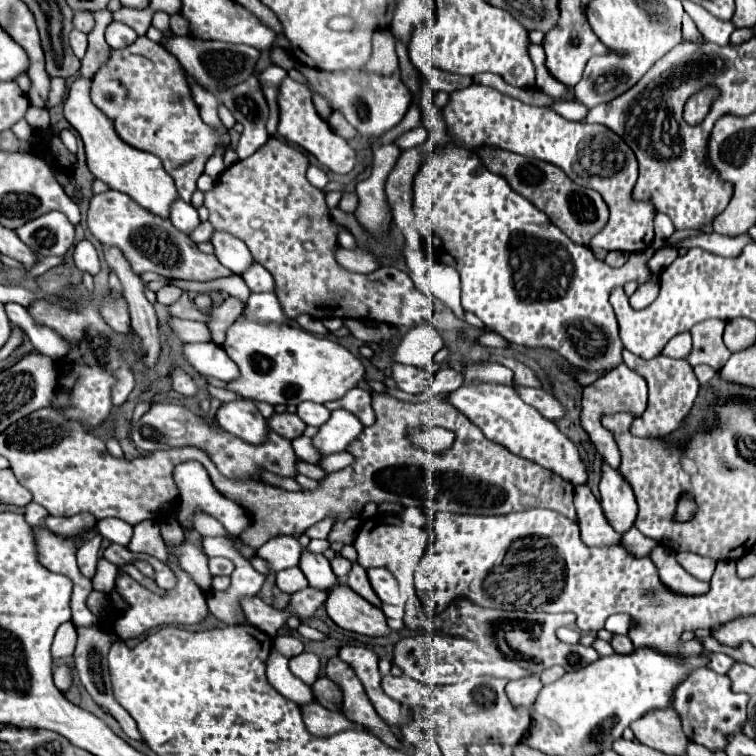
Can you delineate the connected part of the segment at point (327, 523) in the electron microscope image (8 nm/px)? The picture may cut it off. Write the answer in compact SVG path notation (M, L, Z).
M333 516L323 518L321 522L317 522L315 526L311 526L311 528L307 530L307 536L309 536L309 538L323 538L323 540L327 540L333 524L335 524L335 518L333 518Z

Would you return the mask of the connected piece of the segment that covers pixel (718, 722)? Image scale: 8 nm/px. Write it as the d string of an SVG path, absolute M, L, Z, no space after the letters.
M695 670L683 686L675 690L675 704L683 732L691 742L697 742L709 750L723 750L727 744L727 734L741 732L741 726L747 716L747 694L731 692L731 682L723 674L715 674L713 670Z

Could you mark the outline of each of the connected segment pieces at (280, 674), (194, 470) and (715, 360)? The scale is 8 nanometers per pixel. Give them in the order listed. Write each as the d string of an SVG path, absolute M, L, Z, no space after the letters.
M271 650L267 658L267 680L279 694L283 694L285 698L293 700L299 706L315 702L311 688L291 674L289 660L283 658L277 650Z
M183 462L183 464L179 464L175 468L175 472L173 472L173 478L175 478L175 482L179 486L179 492L181 492L181 504L179 504L177 522L179 522L179 526L183 530L193 530L193 516L199 510L203 510L203 512L211 514L213 518L217 518L225 526L225 530L229 534L233 534L233 536L239 536L243 532L243 528L247 528L247 524L249 524L247 512L241 506L237 506L235 502L231 502L225 496L217 494L217 490L211 486L207 470L199 462Z
M719 319L707 320L693 326L691 330L693 352L687 358L691 366L707 364L715 370L721 370L725 366L731 352L723 344L723 328L725 328L725 322Z

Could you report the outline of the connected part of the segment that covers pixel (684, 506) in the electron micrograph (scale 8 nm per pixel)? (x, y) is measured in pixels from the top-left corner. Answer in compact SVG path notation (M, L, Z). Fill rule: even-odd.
M685 494L685 496L679 500L679 504L677 504L677 510L675 510L675 518L673 518L673 520L677 520L677 522L689 522L689 520L695 516L695 510L697 510L695 500Z

